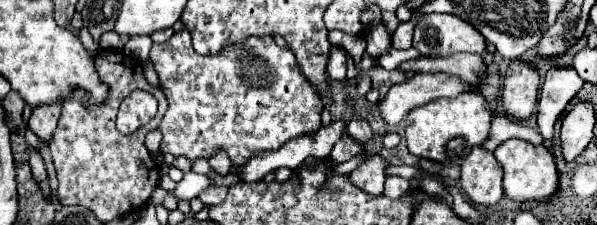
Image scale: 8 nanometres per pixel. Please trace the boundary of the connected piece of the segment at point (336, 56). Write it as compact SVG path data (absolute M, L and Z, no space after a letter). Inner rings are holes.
M332 48L330 60L328 60L328 76L338 82L346 80L346 52L344 50Z

